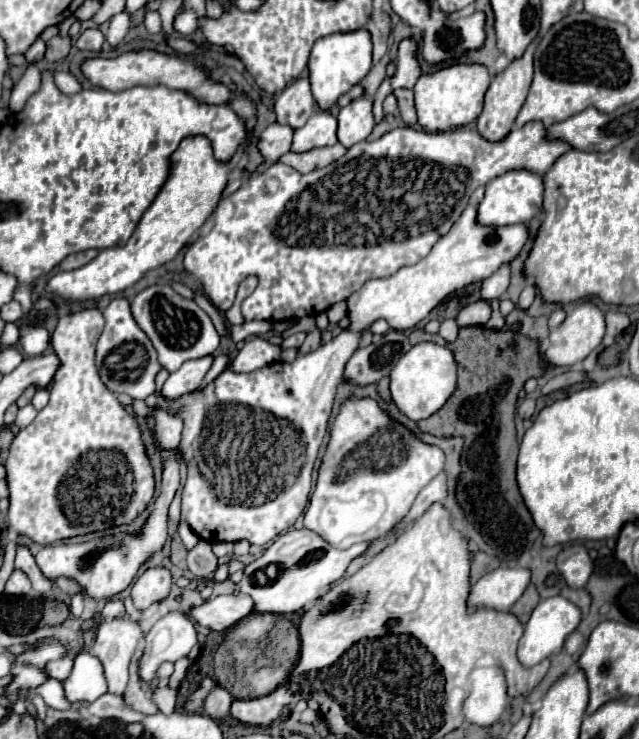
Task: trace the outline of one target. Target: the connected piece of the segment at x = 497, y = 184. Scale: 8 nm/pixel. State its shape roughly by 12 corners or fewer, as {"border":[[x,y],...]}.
{"border":[[510,170],[486,184],[484,226],[522,224],[542,214],[544,182]]}

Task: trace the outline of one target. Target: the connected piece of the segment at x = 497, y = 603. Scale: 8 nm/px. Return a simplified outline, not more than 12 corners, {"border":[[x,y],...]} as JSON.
{"border":[[496,568],[472,586],[468,610],[506,612],[530,584],[528,568]]}

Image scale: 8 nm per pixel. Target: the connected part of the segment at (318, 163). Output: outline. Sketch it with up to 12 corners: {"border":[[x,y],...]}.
{"border":[[340,142],[312,148],[286,152],[280,162],[306,174],[324,168],[346,154]]}

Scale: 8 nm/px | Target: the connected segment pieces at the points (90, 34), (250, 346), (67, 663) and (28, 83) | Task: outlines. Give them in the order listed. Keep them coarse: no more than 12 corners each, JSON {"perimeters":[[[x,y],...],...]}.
{"perimeters":[[[99,28],[82,31],[80,50],[99,52],[105,37]],[[262,336],[246,340],[230,368],[252,372],[282,354]],[[62,658],[48,664],[48,674],[56,680],[66,680],[74,658]],[[30,64],[14,84],[10,110],[20,112],[38,92],[42,72]]]}

